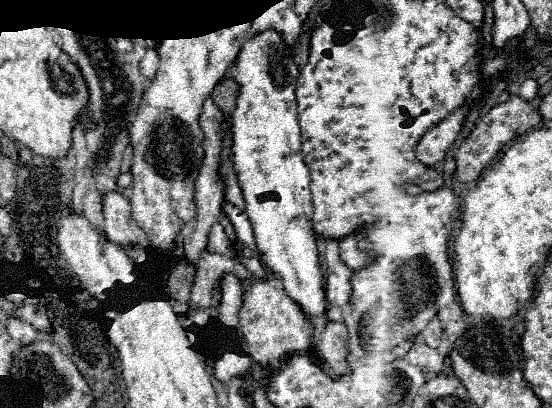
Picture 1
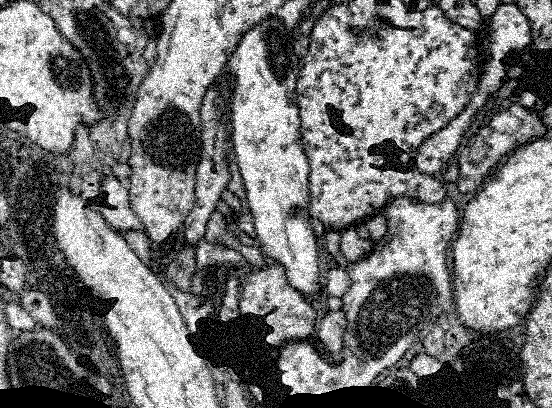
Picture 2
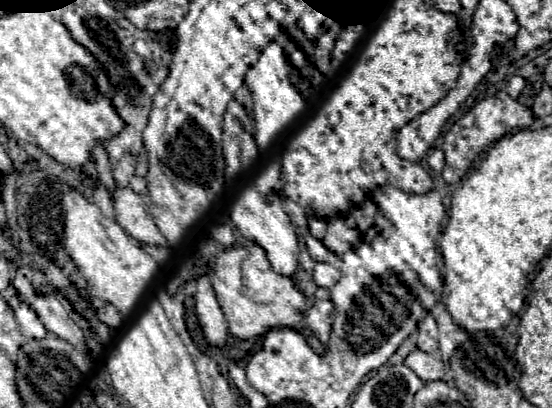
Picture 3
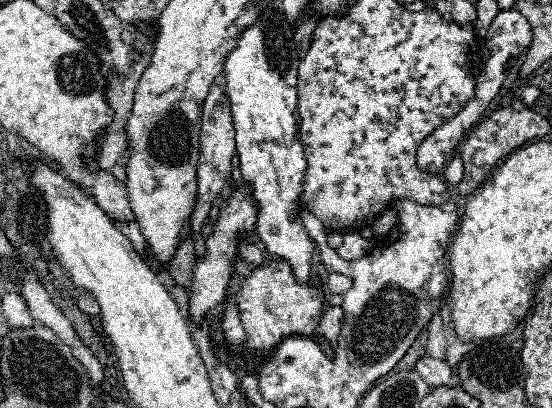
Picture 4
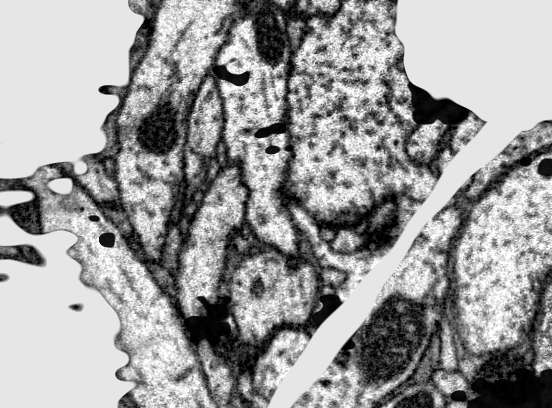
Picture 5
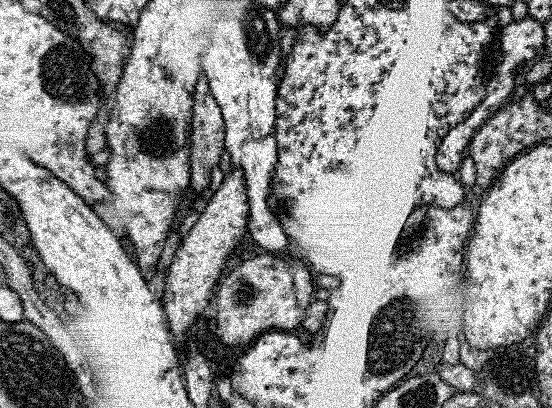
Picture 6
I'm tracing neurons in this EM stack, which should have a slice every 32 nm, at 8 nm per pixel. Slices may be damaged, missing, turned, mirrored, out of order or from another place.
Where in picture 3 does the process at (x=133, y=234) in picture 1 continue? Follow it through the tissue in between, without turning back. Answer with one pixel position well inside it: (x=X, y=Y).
(x=132, y=211)

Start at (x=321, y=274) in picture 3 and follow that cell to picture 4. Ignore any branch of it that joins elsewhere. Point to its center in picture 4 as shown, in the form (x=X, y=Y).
(x=339, y=284)

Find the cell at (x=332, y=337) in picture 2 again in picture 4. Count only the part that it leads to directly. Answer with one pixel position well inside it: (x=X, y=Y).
(x=331, y=324)

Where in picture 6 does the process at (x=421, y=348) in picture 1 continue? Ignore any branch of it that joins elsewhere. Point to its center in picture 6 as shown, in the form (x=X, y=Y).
(x=463, y=380)

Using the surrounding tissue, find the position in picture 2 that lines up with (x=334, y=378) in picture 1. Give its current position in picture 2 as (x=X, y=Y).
(x=334, y=368)

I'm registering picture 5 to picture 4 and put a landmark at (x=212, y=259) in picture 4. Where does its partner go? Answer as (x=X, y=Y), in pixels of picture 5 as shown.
(x=199, y=248)

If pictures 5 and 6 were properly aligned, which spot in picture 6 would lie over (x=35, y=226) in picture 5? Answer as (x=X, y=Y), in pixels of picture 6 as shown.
(x=27, y=229)

